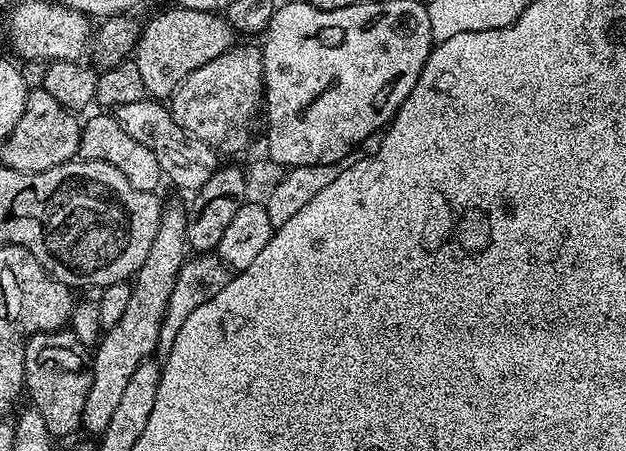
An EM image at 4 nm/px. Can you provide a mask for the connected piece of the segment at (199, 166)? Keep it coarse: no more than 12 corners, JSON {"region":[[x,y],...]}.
{"region":[[161,100],[117,106],[120,127],[163,178],[197,191],[218,150],[185,133]]}

